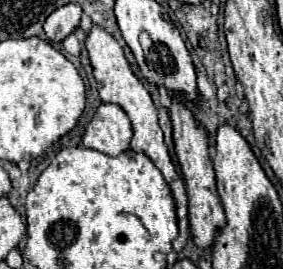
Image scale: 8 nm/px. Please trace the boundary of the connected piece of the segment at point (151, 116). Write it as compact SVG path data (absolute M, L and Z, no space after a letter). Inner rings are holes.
M92 27L88 31L88 37L86 37L86 49L88 49L88 55L90 55L90 63L94 67L94 77L98 81L98 93L102 97L104 103L114 103L118 107L124 109L124 113L130 117L132 121L132 129L134 129L134 137L132 137L132 151L136 153L144 153L152 159L152 163L160 169L160 173L164 175L166 183L170 185L172 189L172 197L176 201L176 217L178 217L178 237L174 241L174 251L178 253L188 237L190 237L190 229L188 229L188 199L186 199L186 189L184 189L184 181L182 177L176 173L176 167L170 159L170 153L168 153L168 147L164 143L164 135L162 135L162 129L158 125L158 113L156 113L156 105L150 97L150 93L144 89L144 85L136 79L136 75L132 73L130 69L130 63L126 61L124 57L124 51L122 47L118 45L118 41L108 33L108 31L102 31L100 27Z

